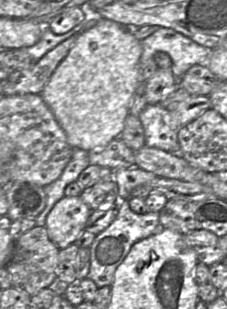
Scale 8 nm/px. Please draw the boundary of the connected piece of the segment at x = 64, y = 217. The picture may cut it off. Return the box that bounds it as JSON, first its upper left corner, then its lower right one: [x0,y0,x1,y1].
[45,196,91,250]

